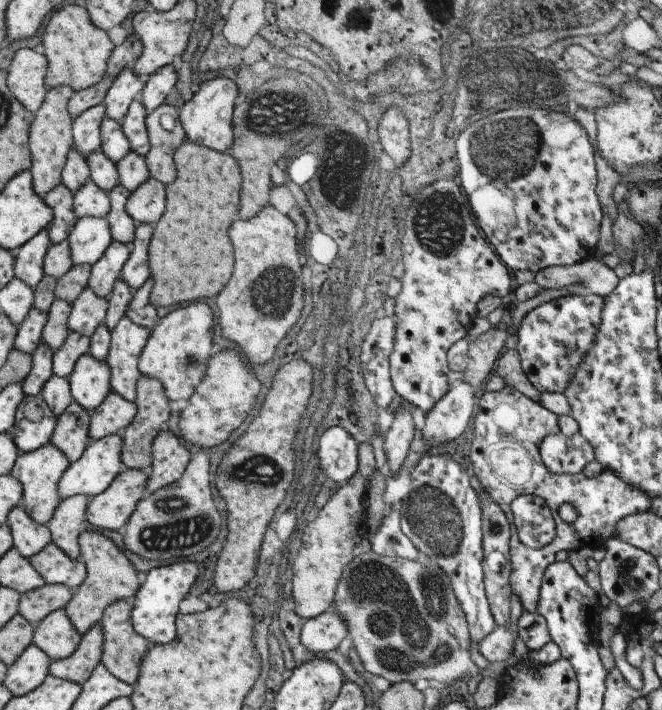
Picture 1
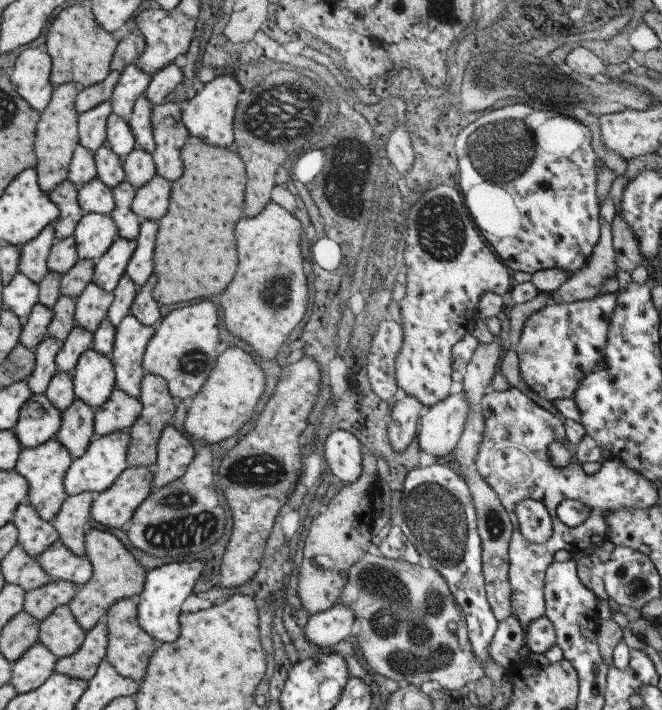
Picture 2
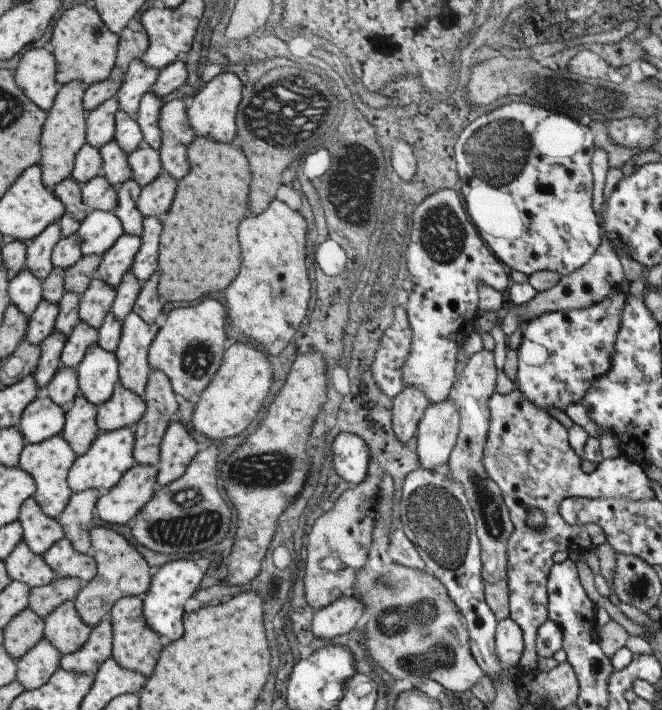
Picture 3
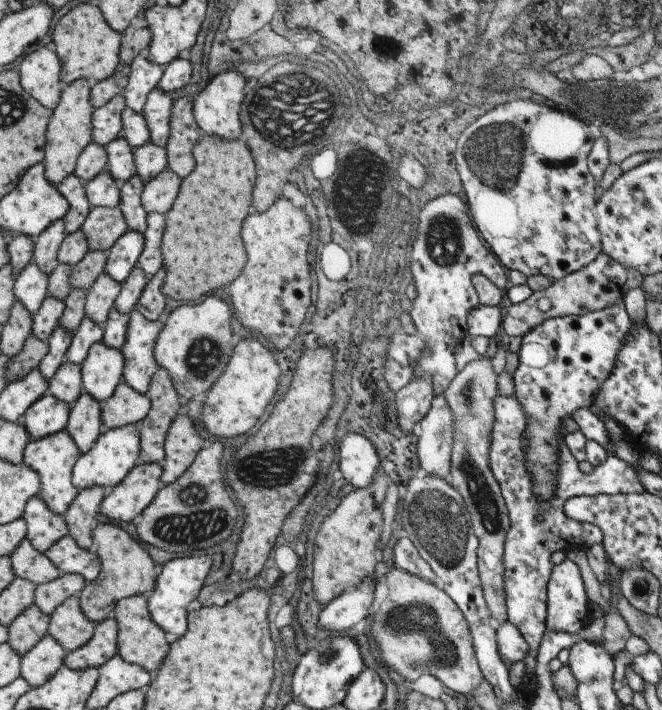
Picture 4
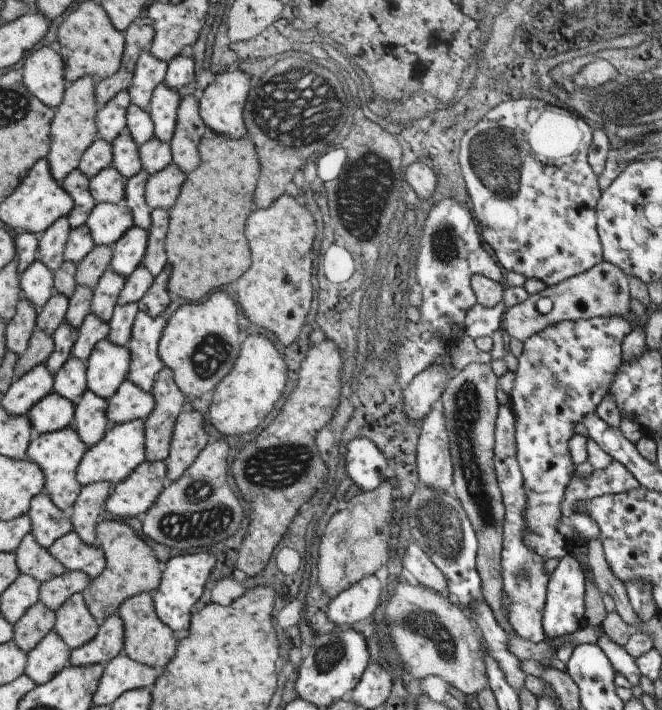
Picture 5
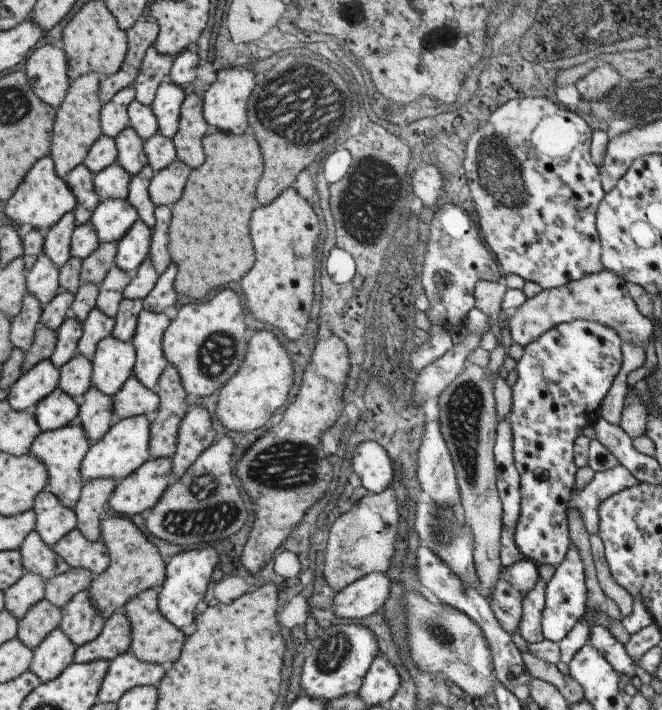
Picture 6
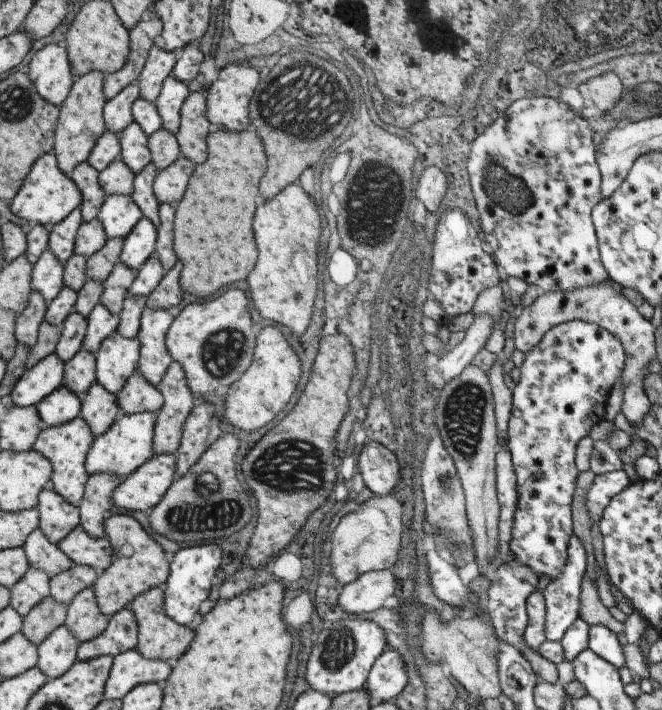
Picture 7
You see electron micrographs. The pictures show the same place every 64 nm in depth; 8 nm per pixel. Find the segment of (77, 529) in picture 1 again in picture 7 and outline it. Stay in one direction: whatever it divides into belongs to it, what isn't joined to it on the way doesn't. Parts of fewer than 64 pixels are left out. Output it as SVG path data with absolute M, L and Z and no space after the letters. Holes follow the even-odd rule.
M105 472L88 475L83 494L76 506L79 512L79 526L91 538L105 537L103 521L109 515L111 498L121 478Z

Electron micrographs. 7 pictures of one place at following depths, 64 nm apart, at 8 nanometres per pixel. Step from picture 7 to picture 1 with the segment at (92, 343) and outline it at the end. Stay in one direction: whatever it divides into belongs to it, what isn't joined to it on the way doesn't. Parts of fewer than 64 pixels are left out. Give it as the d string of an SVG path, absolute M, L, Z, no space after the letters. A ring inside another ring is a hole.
M68 332L63 344L52 354L52 374L67 377L72 371L74 362L88 352L89 337L77 332Z

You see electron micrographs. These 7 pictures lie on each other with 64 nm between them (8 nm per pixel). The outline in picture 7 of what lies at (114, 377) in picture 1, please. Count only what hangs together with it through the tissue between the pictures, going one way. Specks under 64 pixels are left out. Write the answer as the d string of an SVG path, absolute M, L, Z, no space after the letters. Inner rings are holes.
M145 306L141 311L136 334L139 340L137 370L149 384L156 385L173 362L165 348L165 333L171 322L173 316L166 309Z

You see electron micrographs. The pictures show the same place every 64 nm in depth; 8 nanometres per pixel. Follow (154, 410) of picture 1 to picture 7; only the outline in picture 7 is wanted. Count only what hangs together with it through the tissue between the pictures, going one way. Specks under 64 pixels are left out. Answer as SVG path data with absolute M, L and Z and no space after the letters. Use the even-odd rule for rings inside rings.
M173 361L155 388L161 392L163 404L155 412L152 448L155 455L173 455L181 440L182 424L194 407L183 368Z

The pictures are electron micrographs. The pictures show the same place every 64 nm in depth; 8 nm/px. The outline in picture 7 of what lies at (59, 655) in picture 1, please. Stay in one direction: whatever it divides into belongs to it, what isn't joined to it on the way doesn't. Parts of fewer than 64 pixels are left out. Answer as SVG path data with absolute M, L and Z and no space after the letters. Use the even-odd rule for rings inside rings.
M92 587L78 592L66 606L64 625L78 643L99 636L107 621L108 617L98 607Z

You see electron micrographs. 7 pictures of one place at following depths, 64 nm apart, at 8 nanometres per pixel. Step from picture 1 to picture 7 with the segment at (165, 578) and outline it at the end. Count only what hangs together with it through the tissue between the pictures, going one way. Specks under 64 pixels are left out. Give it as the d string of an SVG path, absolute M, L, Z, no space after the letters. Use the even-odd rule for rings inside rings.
M214 542L181 548L170 555L169 576L163 584L163 610L173 622L195 628L191 622L199 605L207 599L219 564L221 564L221 548Z

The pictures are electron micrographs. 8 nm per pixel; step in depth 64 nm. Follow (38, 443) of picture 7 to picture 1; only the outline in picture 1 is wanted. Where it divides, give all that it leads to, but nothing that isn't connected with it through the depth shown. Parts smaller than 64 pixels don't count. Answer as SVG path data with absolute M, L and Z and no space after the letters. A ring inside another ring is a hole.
M51 442L29 452L18 453L9 473L21 484L22 502L20 506L33 522L46 524L53 516L60 501L59 496L57 496L57 482L68 464L63 452L59 448L55 448L55 444L51 444Z

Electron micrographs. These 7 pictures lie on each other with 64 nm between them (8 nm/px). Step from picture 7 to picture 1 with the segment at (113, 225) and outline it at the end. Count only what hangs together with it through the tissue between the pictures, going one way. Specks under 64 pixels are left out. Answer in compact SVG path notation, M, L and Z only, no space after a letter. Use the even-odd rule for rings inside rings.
M81 216L75 221L66 240L69 242L71 264L87 264L90 267L103 256L113 238L105 217Z

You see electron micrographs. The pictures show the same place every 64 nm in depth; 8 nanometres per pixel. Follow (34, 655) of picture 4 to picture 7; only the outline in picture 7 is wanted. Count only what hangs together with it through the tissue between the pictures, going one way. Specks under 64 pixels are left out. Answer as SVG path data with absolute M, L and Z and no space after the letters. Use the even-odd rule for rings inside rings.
M59 625L43 642L37 645L37 664L48 680L61 676L77 661L78 642L67 630L67 626Z

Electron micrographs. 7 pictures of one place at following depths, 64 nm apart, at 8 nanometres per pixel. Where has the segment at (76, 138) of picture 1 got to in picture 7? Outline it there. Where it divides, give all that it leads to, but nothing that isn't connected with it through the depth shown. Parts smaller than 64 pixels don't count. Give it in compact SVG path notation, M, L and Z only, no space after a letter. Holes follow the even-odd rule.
M131 83L121 89L112 99L105 101L102 118L106 130L119 134L131 121L131 103L139 96L137 84Z

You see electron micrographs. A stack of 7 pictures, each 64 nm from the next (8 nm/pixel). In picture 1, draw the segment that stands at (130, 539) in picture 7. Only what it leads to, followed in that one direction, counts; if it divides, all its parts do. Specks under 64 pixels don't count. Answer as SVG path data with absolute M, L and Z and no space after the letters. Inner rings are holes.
M82 530L77 542L79 542L79 560L85 564L87 574L85 580L82 580L73 591L64 610L71 626L82 636L88 628L101 620L103 610L109 604L119 600L130 601L140 586L137 580L137 570L110 538L96 533L95 530L94 532Z

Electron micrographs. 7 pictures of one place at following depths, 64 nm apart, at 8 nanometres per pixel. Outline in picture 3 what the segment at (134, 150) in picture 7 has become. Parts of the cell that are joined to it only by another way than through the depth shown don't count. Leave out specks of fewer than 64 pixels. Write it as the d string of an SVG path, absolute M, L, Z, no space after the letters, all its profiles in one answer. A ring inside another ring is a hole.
M115 140L105 143L98 150L101 156L101 175L111 186L118 186L130 179L127 154L115 144Z

